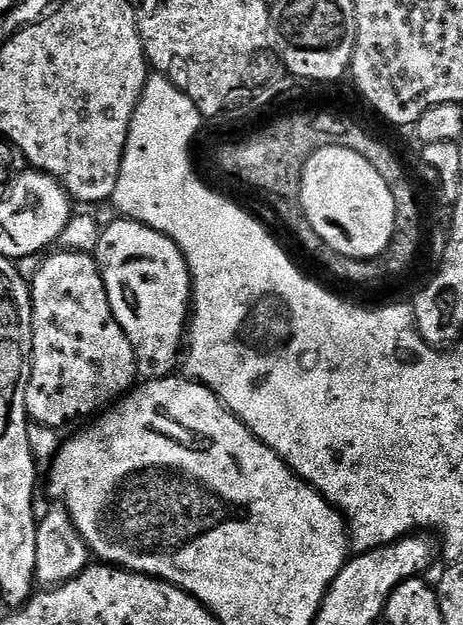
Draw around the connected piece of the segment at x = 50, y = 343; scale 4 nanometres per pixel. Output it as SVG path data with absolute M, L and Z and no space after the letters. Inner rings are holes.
M62 249L59 252L59 255L47 254L47 259L39 262L38 270L32 276L34 287L29 288L34 306L34 360L26 407L38 407L32 414L33 422L47 423L50 427L62 427L89 415L97 416L127 394L139 378L134 350L112 313L97 258L84 251ZM62 267L72 267L68 275L76 275L76 279L70 279L68 283L54 281L54 275L66 275L62 273ZM64 289L66 297L60 297L64 295Z

